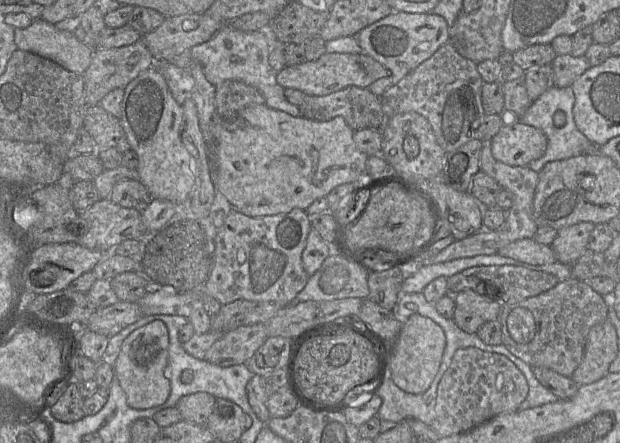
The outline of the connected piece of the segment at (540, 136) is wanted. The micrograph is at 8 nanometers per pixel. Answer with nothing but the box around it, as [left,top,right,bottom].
[490,119,547,166]

